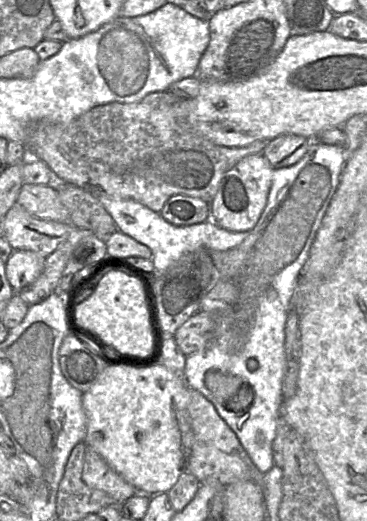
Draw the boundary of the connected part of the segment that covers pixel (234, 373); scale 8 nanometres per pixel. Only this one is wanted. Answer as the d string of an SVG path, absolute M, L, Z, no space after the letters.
M311 141L305 154L294 165L273 170L266 206L254 228L244 232L225 230L210 218L195 225L175 226L160 213L136 201L96 197L114 219L118 231L152 251L155 272L165 272L186 255L196 252L206 252L211 258L211 285L200 302L200 311L213 315L216 330L212 342L205 350L186 356L182 374L189 388L198 391L213 404L262 473L267 473L274 466L272 444L284 402L282 386L286 372L287 314L311 245L339 185L347 158L342 147Z

